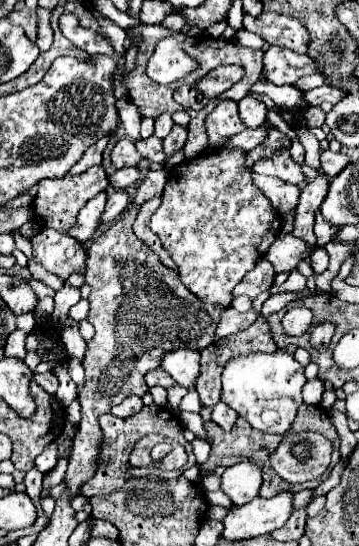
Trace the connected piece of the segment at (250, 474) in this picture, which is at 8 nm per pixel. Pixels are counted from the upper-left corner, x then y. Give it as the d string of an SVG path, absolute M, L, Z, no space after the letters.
M242 461L232 465L222 475L222 491L230 497L234 505L244 505L252 501L262 487L262 471L256 463Z

